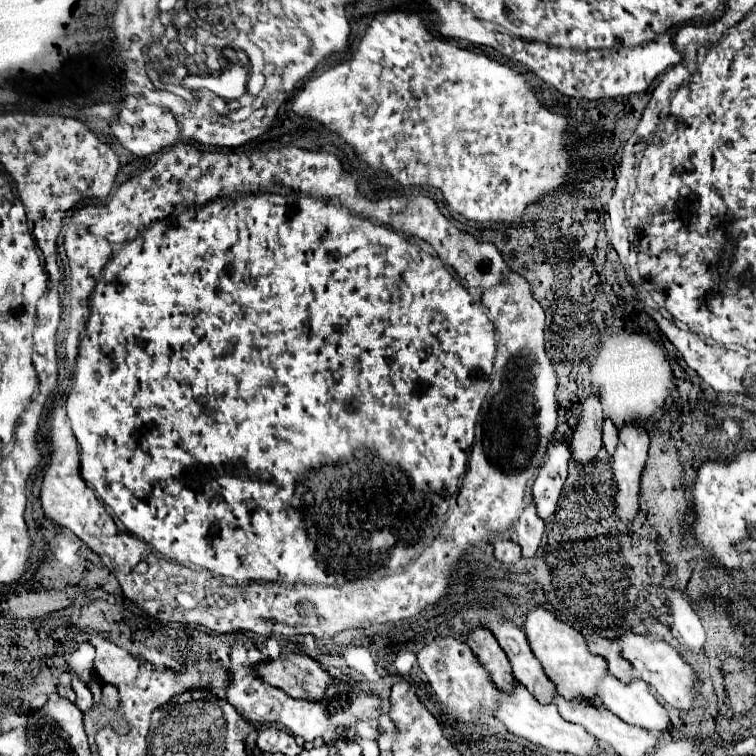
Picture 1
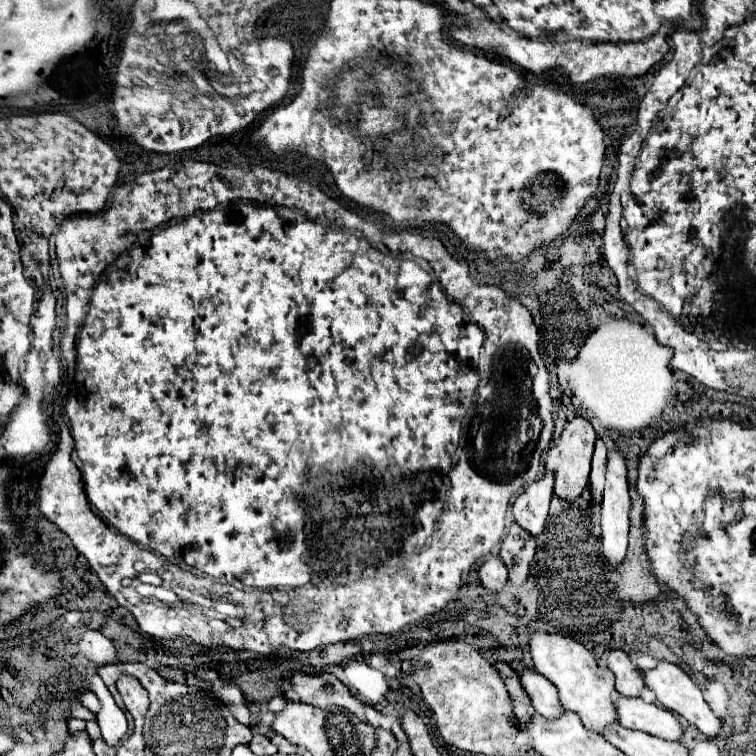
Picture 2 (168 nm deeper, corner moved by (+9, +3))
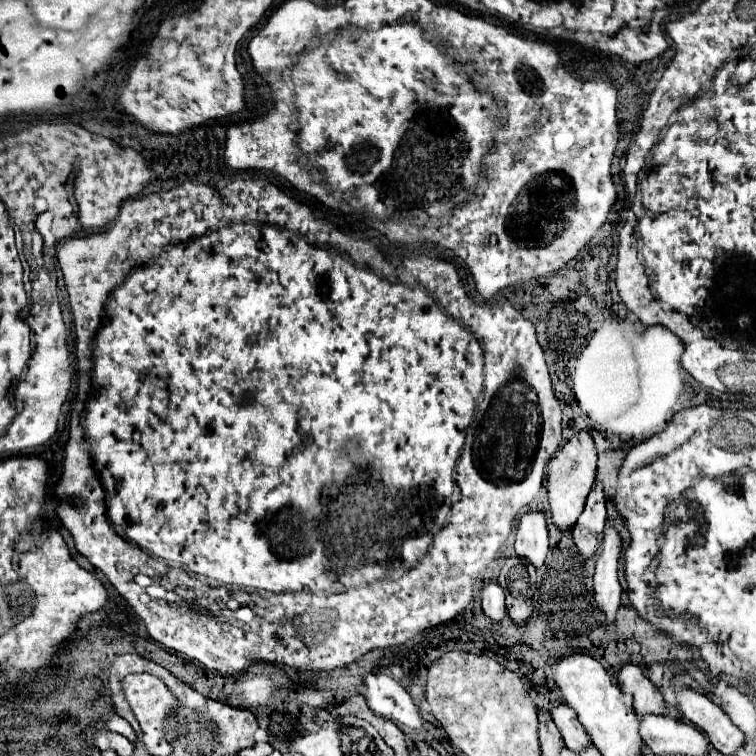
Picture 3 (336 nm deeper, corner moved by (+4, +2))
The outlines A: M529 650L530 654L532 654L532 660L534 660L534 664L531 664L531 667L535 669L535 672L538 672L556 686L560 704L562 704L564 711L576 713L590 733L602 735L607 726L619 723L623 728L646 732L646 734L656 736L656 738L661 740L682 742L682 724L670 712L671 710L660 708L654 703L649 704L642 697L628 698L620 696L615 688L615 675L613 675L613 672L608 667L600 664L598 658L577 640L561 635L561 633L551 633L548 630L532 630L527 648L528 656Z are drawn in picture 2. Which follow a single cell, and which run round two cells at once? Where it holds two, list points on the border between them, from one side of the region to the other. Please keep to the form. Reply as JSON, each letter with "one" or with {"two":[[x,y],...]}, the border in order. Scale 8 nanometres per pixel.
{"A":{"two":[[620,696],[614,702],[616,718],[619,722]]}}

